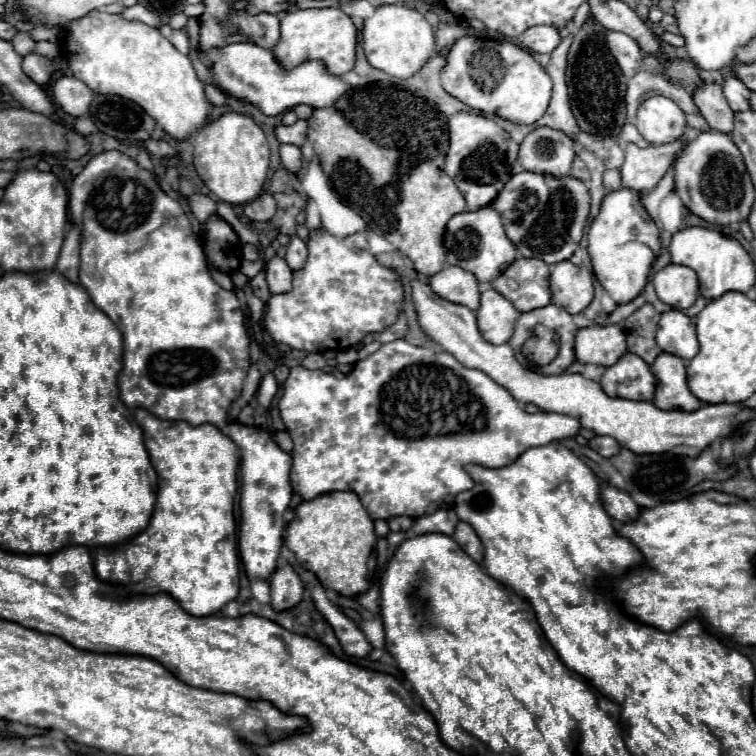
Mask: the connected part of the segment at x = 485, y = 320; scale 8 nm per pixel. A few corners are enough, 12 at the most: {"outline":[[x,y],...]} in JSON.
{"outline":[[496,289],[476,311],[482,337],[508,343],[518,315]]}

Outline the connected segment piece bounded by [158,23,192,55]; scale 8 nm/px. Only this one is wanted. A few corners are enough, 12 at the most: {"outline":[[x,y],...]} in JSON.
{"outline":[[168,23],[158,29],[180,53],[190,53],[186,29],[172,29]]}

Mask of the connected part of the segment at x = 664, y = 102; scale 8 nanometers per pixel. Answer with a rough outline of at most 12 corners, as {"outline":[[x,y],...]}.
{"outline":[[654,95],[634,125],[650,145],[680,139],[686,115]]}

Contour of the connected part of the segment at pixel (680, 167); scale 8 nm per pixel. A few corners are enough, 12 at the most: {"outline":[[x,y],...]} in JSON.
{"outline":[[724,133],[674,163],[676,193],[710,225],[748,219],[754,187]]}

